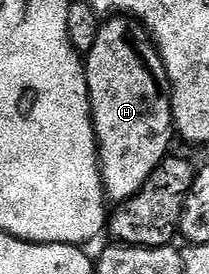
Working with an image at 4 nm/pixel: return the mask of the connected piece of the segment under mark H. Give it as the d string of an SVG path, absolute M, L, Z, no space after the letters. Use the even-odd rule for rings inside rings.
M132 17L106 18L98 26L95 45L91 49L91 53L84 56L83 62L85 65L85 84L89 90L89 104L91 105L91 113L93 114L93 128L95 129L95 137L97 138L97 168L101 171L101 184L105 186L105 198L114 204L126 203L131 197L135 197L135 193L139 193L139 189L143 189L143 185L151 177L151 173L155 173L155 169L170 154L169 146L172 145L173 139L175 140L173 106L169 100L165 66L161 60L161 54L157 52L157 46L153 43L152 35L145 30L145 24L138 23Z

